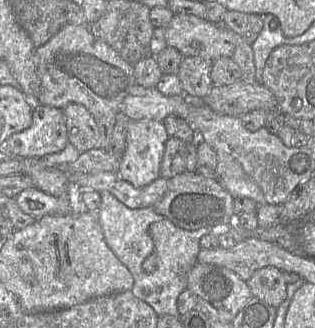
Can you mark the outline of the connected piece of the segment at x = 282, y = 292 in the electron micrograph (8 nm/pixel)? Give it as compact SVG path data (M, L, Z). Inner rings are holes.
M267 266L257 270L246 282L255 298L278 308L286 299L286 286L281 270Z

